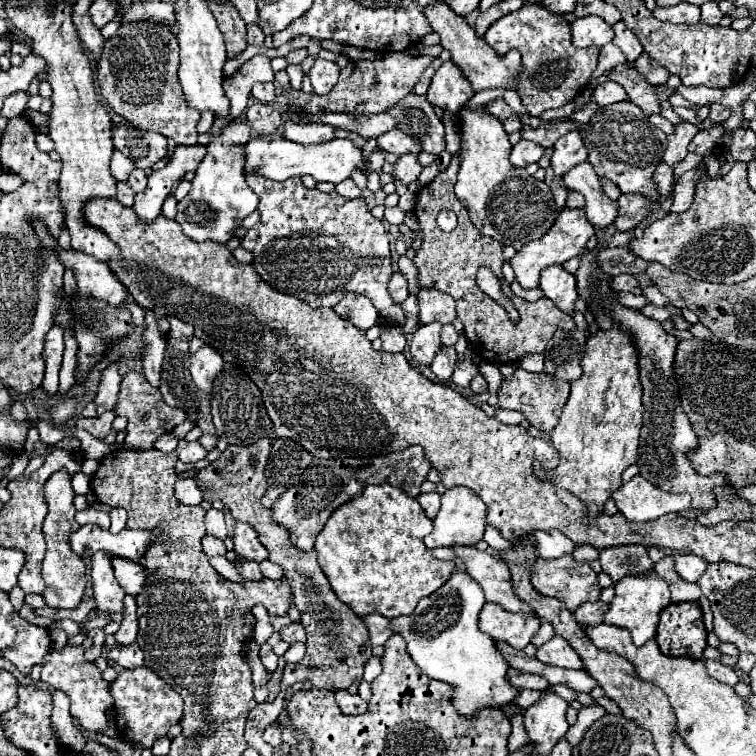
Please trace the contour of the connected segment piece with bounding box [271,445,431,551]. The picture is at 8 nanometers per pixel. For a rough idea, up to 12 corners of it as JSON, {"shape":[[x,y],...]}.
{"shape":[[419,445],[373,459],[313,459],[271,521],[311,551],[331,513],[365,485],[421,493]]}

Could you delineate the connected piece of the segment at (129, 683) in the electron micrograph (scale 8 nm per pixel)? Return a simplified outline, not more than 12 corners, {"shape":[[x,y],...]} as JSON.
{"shape":[[149,667],[109,683],[123,739],[147,749],[183,715]]}

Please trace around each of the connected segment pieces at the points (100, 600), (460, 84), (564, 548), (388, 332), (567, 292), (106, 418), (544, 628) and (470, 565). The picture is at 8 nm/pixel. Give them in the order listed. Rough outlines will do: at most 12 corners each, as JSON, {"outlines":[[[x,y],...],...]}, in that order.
{"outlines":[[[107,553],[91,559],[99,611],[123,613],[125,591]],[[459,67],[437,69],[425,97],[457,113],[475,91]],[[535,531],[543,559],[573,553],[575,543],[559,531]],[[381,325],[385,353],[401,353],[407,345],[403,327]],[[563,265],[541,273],[541,291],[565,313],[573,313],[575,277]],[[103,413],[93,419],[79,419],[75,425],[97,439],[111,431],[115,413]],[[541,623],[531,639],[535,647],[541,647],[555,637],[551,623]],[[453,547],[485,599],[505,611],[533,613],[515,597],[503,559]]]}

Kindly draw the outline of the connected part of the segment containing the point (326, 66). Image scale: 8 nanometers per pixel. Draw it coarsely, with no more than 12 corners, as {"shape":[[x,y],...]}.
{"shape":[[315,59],[309,79],[317,95],[329,93],[339,77],[337,63]]}

